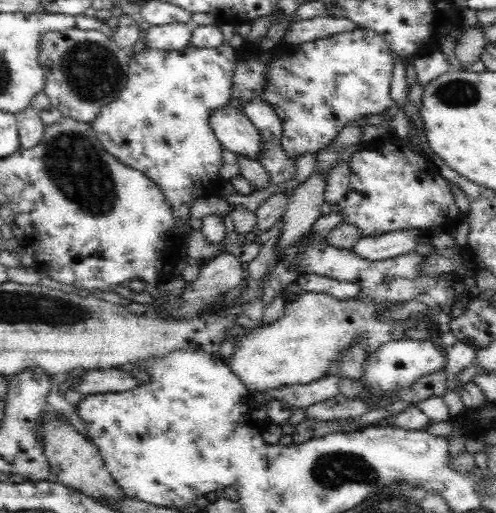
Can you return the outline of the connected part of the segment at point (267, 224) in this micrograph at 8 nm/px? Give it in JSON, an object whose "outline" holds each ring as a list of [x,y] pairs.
{"outline":[[[279,193],[269,197],[265,202],[262,202],[254,211],[257,217],[255,231],[247,235],[238,235],[242,240],[242,244],[250,244],[257,242],[263,233],[267,233],[281,217],[281,212],[288,206],[288,197]]]}

